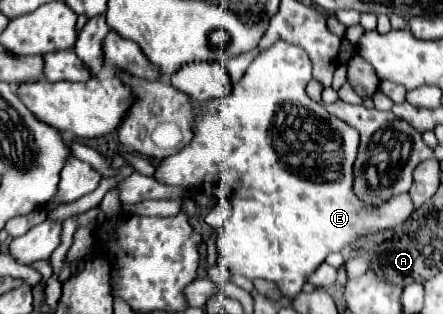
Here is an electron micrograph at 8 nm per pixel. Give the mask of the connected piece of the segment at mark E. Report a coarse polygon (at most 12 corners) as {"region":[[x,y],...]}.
{"region":[[275,42],[199,104],[163,184],[241,204],[217,266],[283,298],[409,194],[353,194],[359,134]]}

